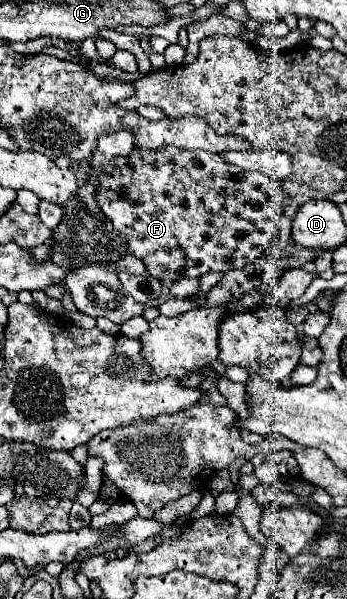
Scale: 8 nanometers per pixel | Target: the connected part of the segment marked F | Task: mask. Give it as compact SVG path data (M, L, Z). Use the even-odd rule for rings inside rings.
M166 146L162 150L138 150L138 148L134 148L128 158L116 158L114 162L102 166L100 190L98 190L98 206L112 220L114 228L120 232L122 240L128 244L128 250L136 258L140 258L146 264L148 272L152 276L156 276L164 286L170 286L178 278L200 278L206 272L228 272L232 268L244 268L246 264L260 258L266 252L266 248L272 244L272 240L278 236L278 218L284 212L284 200L286 200L286 196L282 192L280 182L274 182L268 176L258 174L258 172L248 172L248 170L242 170L238 166L228 166L226 162L222 162L222 156L218 156L218 154L202 152L202 150L182 150L176 146Z

